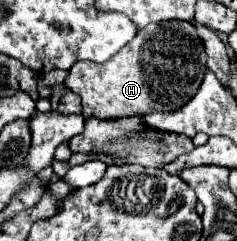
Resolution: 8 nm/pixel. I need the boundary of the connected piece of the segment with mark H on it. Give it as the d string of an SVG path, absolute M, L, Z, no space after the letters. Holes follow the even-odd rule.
M168 20L168 22L158 22L158 24L148 24L144 30L140 30L140 34L130 42L130 44L126 44L120 52L116 52L108 62L104 62L104 64L96 64L96 62L76 62L72 68L70 68L70 72L68 72L68 78L64 80L64 88L68 88L70 92L74 92L74 94L78 94L80 98L82 98L82 106L84 106L84 118L88 120L88 118L98 118L98 120L116 120L116 118L124 118L124 116L146 116L148 112L174 112L174 110L178 110L178 108L182 108L188 100L192 100L194 96L196 96L196 92L198 92L198 88L200 88L200 84L202 84L202 78L204 78L204 74L206 74L206 56L204 56L204 46L200 44L200 40L196 38L196 30L192 28L192 24L190 22L182 22L182 20ZM152 76L160 82L160 92L162 94L158 94L158 96L154 96L154 86L152 86ZM166 82L170 82L170 84L176 84L176 86L180 86L180 92L182 90L186 90L186 94L180 94L180 92L170 92L164 84Z

